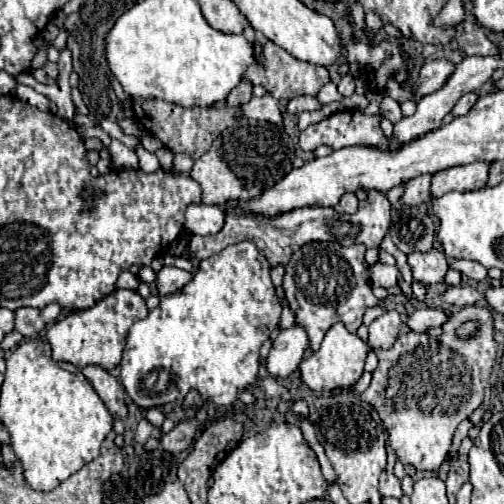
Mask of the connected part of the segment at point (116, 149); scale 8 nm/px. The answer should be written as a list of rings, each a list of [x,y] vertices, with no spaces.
[[[113,139],[108,149],[110,151],[111,161],[114,167],[135,168],[124,170],[137,170],[136,168],[139,166],[138,156],[121,141]]]

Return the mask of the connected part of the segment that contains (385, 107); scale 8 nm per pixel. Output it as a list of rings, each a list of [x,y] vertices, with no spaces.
[[[384,97],[382,99],[382,105],[380,105],[380,111],[386,115],[386,119],[390,119],[392,123],[398,123],[404,115],[402,115],[402,111],[400,111],[400,103],[398,101],[394,101],[392,97]]]

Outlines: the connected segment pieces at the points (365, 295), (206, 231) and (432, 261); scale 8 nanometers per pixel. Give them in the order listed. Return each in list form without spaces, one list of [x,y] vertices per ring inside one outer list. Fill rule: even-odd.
[[[308,243],[296,251],[286,265],[284,275],[284,293],[288,307],[294,311],[296,325],[304,327],[310,349],[320,347],[324,331],[334,323],[344,323],[350,333],[362,325],[362,315],[366,309],[378,305],[378,299],[372,293],[370,271],[364,261],[364,245],[342,247],[338,243]]]
[[[192,203],[186,207],[186,229],[194,235],[214,235],[224,225],[224,209],[204,203]]]
[[[432,249],[428,253],[414,251],[408,255],[408,265],[412,267],[414,279],[428,287],[444,283],[444,275],[448,271],[448,259],[440,249]]]

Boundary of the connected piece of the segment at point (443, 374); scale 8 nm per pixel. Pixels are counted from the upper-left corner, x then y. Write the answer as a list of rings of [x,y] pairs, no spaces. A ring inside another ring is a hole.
[[[464,307],[444,323],[440,337],[410,331],[400,335],[394,347],[376,351],[378,369],[360,399],[376,409],[388,431],[388,443],[404,465],[436,471],[452,447],[456,427],[480,407],[498,349],[492,321],[488,309]],[[466,321],[476,321],[478,331],[476,337],[460,339],[456,329]]]

